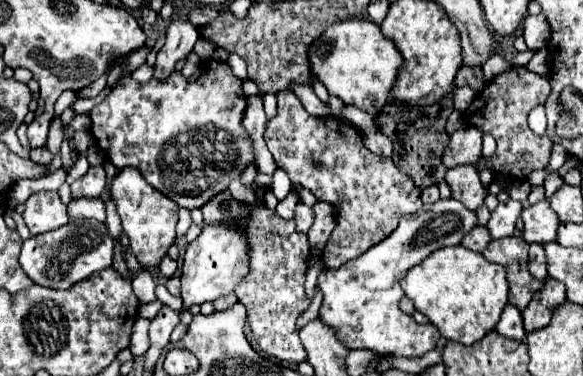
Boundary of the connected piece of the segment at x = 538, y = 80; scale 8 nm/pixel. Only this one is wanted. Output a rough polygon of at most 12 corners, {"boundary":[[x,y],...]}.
{"boundary":[[526,66],[498,74],[466,120],[496,138],[494,174],[526,178],[546,168],[548,136],[528,128],[548,78]]}

